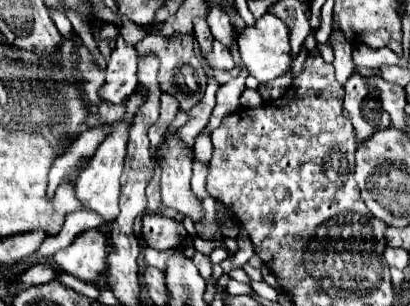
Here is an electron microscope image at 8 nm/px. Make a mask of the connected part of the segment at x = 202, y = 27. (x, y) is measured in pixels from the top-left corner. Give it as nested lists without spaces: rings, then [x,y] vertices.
[[[194,19],[194,35],[202,47],[202,57],[208,55],[208,51],[212,47],[212,35],[210,35],[208,23],[204,19]]]

